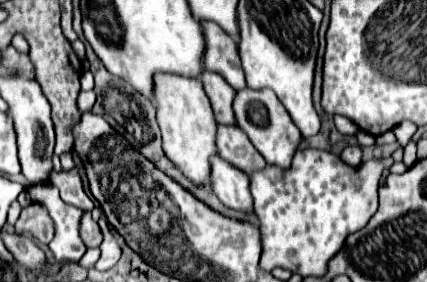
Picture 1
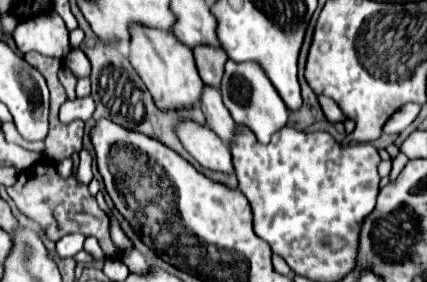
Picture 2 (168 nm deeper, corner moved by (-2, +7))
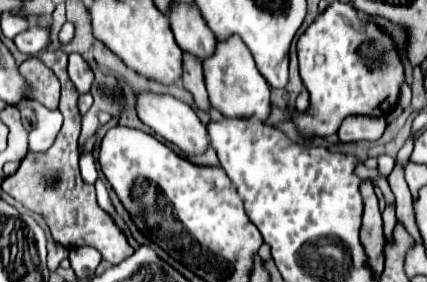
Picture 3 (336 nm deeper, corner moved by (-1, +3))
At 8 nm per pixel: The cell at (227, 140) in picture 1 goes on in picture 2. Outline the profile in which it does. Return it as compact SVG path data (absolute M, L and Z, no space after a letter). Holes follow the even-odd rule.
M204 86L204 94L202 94L202 104L200 104L204 116L206 116L206 126L216 132L222 140L226 140L228 144L232 144L234 134L238 132L238 124L234 122L234 118L230 116L230 112L226 110L220 90Z

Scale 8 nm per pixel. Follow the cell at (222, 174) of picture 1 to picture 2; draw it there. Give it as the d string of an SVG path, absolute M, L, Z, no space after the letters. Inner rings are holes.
M180 122L176 132L184 144L184 148L200 162L200 166L222 172L234 174L232 152L230 146L224 144L208 126L198 126L194 122Z

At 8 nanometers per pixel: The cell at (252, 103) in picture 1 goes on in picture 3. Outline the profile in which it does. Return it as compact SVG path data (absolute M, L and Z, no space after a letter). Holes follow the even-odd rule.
M229 36L229 40L217 42L217 52L213 58L205 60L205 88L209 92L209 102L227 118L257 118L261 122L267 120L271 110L271 92L269 84L255 66L253 56L239 40L239 36Z

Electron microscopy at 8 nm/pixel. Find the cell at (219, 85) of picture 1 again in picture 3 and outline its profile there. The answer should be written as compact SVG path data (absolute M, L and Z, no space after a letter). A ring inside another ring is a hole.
M173 4L173 8L169 8L169 22L175 34L175 42L181 46L181 50L191 52L201 60L213 54L217 38L205 24L197 6Z

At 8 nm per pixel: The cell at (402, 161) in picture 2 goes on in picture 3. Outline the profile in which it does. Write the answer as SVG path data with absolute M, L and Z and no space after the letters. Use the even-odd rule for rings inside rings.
M393 203L386 206L384 211L381 213L383 220L383 233L387 242L393 240L393 230L397 223L396 219L396 204Z

